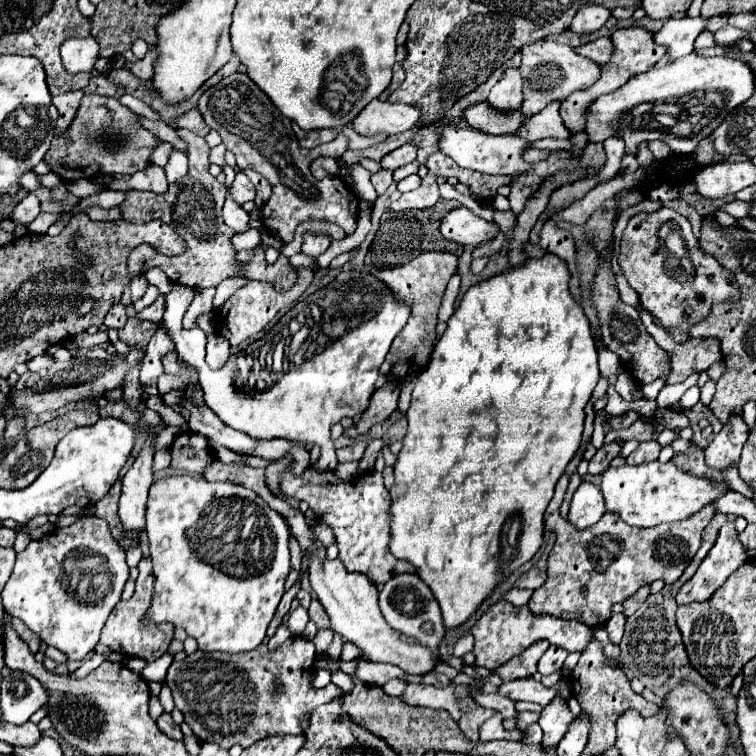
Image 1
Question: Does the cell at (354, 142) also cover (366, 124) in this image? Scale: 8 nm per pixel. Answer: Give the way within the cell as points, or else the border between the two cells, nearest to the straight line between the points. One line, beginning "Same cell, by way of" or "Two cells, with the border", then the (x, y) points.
Two cells, with the border (352, 126), (352, 128), (355, 129), (355, 131), (358, 134), (361, 133), (361, 135), (364, 136), (375, 136), (376, 134), (389, 134), (390, 136)

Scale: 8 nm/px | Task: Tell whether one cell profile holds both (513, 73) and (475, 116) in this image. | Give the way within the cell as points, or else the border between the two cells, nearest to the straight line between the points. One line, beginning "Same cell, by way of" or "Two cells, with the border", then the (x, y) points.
Two cells, with the border (488, 100), (488, 102), (493, 107), (495, 107), (495, 109), (500, 109), (504, 112), (512, 112), (512, 110), (520, 108)

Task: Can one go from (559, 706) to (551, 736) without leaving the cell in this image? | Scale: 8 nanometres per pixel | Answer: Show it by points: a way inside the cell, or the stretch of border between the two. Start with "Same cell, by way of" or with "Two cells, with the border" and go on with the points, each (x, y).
Same cell, by way of (551, 726)

